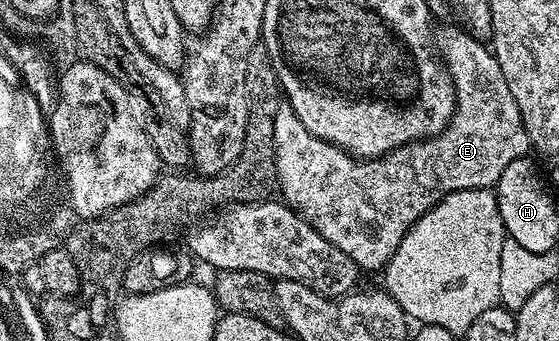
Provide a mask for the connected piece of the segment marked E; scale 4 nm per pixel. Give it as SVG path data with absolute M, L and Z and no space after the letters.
M455 29L440 30L439 33L439 53L443 58L443 64L449 71L449 78L453 80L453 90L457 96L457 106L453 112L453 118L438 137L430 137L423 141L414 141L412 145L405 145L401 149L397 149L393 153L389 153L386 157L375 157L372 159L358 159L344 153L339 147L328 145L325 141L320 141L315 135L311 135L311 131L307 131L307 127L303 127L303 123L299 123L299 119L288 107L282 107L275 115L275 163L277 164L277 180L279 182L279 193L283 198L284 204L289 208L297 210L305 221L315 231L319 231L319 235L323 239L327 239L327 243L335 243L335 247L339 247L339 251L343 251L357 265L358 270L377 269L384 270L385 264L388 263L395 255L395 251L399 247L399 243L403 243L403 239L407 235L407 231L413 226L417 220L423 216L429 209L434 209L439 202L447 195L451 195L455 191L467 191L468 189L488 189L496 186L503 171L512 160L525 157L530 152L529 136L523 127L523 119L519 115L519 107L515 103L515 99L511 95L511 91L507 87L507 79L503 75L503 71L499 67L497 58L480 40L470 37L465 31L460 33Z

